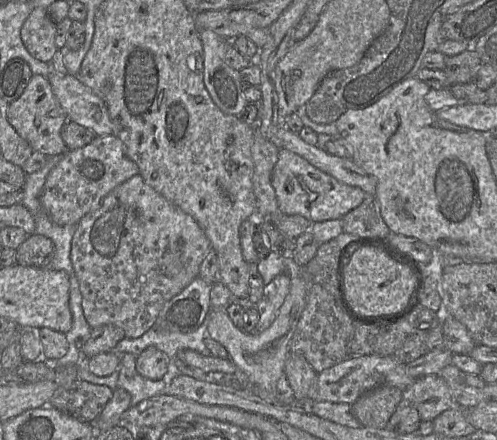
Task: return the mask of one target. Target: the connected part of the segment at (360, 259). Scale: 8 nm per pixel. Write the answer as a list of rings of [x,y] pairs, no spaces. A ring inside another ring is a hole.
[[[365,246],[356,249],[344,269],[344,288],[351,307],[362,315],[394,314],[404,308],[415,283],[410,268],[391,259],[379,248]]]

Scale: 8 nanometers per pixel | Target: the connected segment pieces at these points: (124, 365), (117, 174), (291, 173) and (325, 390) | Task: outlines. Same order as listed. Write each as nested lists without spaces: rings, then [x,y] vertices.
[[[131,353],[119,354],[120,371],[117,386],[125,389],[131,395],[131,406],[141,401],[163,395],[168,380],[150,380],[142,377],[136,370],[137,356]]]
[[[96,136],[82,148],[65,151],[47,176],[40,203],[57,225],[77,225],[85,215],[97,210],[112,190],[137,174],[140,174],[138,166],[127,156],[117,136]]]
[[[280,149],[272,174],[272,185],[280,212],[284,215],[300,215],[313,223],[341,219],[359,206],[366,193],[359,187],[341,183],[333,176],[319,170],[306,159],[287,149]]]
[[[375,354],[352,356],[317,374],[313,402],[352,404],[365,392],[378,386],[390,385],[404,391],[415,380],[407,374],[406,364],[398,362],[393,356]]]

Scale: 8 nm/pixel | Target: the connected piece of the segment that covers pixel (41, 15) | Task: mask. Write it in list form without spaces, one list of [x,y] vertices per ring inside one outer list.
[[[36,8],[21,28],[21,40],[27,51],[37,60],[50,63],[58,50],[55,45],[56,23],[47,9]]]

